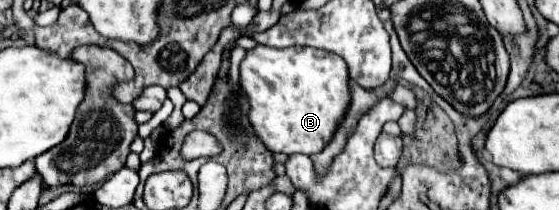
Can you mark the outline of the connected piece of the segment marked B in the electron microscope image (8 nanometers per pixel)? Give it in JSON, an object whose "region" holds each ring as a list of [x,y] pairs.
{"region":[[[257,45],[241,61],[241,91],[247,95],[247,119],[269,151],[319,153],[333,137],[337,121],[347,111],[347,65],[333,53],[315,47],[275,49]]]}

